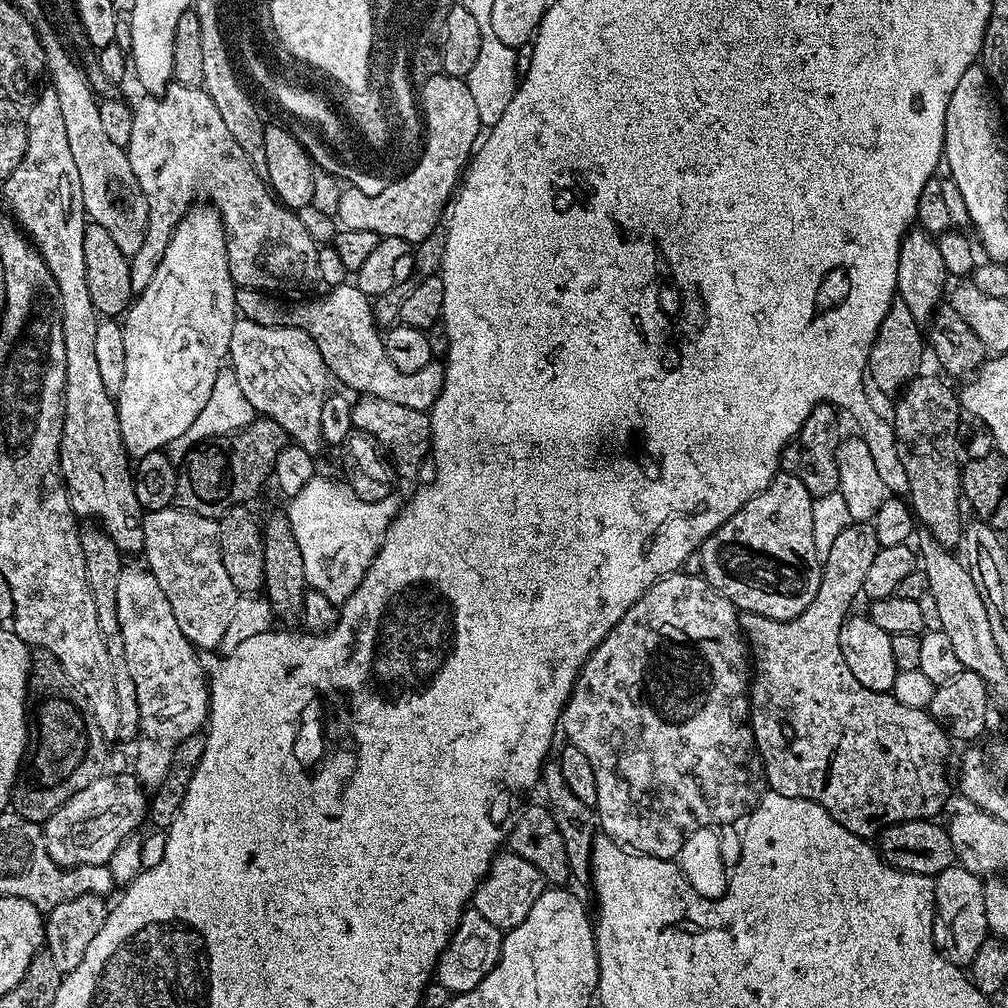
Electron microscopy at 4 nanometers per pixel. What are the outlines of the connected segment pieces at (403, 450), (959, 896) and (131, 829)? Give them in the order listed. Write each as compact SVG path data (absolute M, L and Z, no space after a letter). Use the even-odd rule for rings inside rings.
M360 396L352 405L352 426L357 433L372 437L385 453L392 455L392 464L400 476L414 475L432 447L431 415L410 410L410 406L398 406L398 402L386 402L386 398Z
M953 866L942 870L936 877L936 917L932 927L932 941L936 950L945 956L949 965L971 965L978 950L989 939L986 926L986 898L984 897L984 880L967 866Z
M111 772L95 779L83 790L72 795L63 806L52 812L50 819L43 824L44 841L50 858L61 868L75 868L78 865L102 865L107 864L125 840L133 835L147 817L148 796L144 786L137 777L130 772L126 774L111 774Z

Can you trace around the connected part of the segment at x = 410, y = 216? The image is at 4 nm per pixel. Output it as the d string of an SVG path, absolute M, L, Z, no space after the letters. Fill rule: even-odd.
M437 74L419 85L418 90L424 95L424 104L428 104L428 124L432 124L432 144L428 144L428 156L424 156L424 164L420 164L420 168L416 168L416 172L412 172L412 176L408 176L404 184L388 188L388 192L384 192L384 196L376 196L376 200L368 200L368 196L360 196L355 190L341 191L335 215L339 223L350 230L370 230L381 238L386 236L402 238L413 246L420 244L422 238L426 238L441 227L442 217L457 191L458 181L482 136L478 106L474 106L474 97L461 77Z

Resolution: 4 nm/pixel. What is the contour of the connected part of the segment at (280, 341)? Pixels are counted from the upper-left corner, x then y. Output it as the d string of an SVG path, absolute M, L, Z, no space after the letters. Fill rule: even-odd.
M240 318L230 334L228 360L230 370L238 378L238 386L242 394L246 394L246 402L250 402L253 410L261 417L278 422L291 443L300 444L307 452L319 453L319 448L322 448L319 423L323 400L330 392L330 373L326 362L322 362L322 354L318 354L318 346L314 346L314 338L302 330L258 326L258 322Z

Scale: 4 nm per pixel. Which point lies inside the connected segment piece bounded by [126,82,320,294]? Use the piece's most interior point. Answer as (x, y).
(179, 144)

